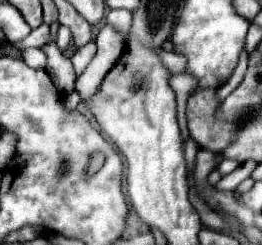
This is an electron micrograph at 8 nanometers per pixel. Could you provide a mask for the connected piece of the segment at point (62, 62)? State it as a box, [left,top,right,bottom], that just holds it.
[42,43,76,95]

